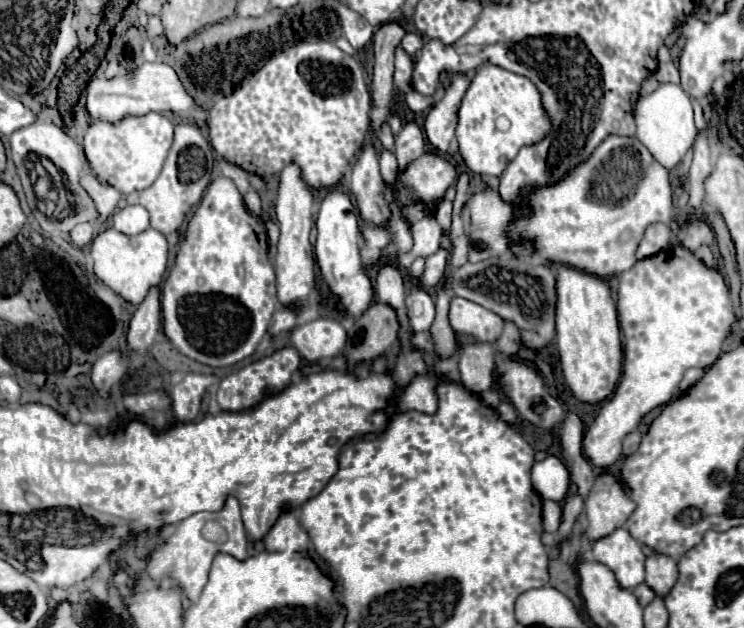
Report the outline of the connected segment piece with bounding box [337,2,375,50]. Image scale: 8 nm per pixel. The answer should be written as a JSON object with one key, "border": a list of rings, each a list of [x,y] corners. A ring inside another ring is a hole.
{"border":[[[341,2],[337,6],[337,12],[339,12],[339,18],[341,18],[343,34],[351,42],[351,46],[361,50],[365,44],[369,44],[375,28],[371,24],[367,24],[367,20],[363,20],[363,16],[353,12],[345,2]]]}

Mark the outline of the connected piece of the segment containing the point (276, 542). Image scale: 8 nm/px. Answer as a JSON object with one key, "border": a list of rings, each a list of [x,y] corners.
{"border":[[[293,512],[281,514],[277,524],[265,536],[267,552],[305,552],[309,544],[307,532],[301,528]]]}

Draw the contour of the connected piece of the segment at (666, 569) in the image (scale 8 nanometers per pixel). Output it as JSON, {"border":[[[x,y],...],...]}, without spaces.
{"border":[[[653,554],[645,562],[645,584],[657,594],[665,596],[677,580],[677,562],[669,556]]]}

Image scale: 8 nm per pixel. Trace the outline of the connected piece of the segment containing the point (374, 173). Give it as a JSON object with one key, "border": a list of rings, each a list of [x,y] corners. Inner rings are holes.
{"border":[[[373,146],[361,150],[349,178],[349,192],[353,194],[355,206],[361,214],[361,220],[367,220],[375,226],[383,226],[391,218],[391,210],[383,194],[383,178],[379,174],[379,158]]]}

